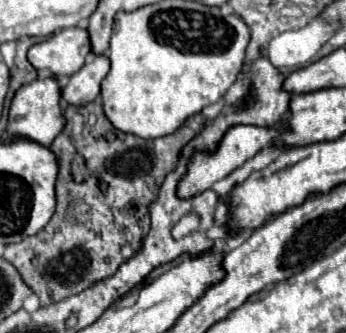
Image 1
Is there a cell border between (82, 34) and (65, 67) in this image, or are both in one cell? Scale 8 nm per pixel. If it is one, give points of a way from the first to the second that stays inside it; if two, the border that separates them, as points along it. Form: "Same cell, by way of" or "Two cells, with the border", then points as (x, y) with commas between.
Same cell, by way of (70, 51)

